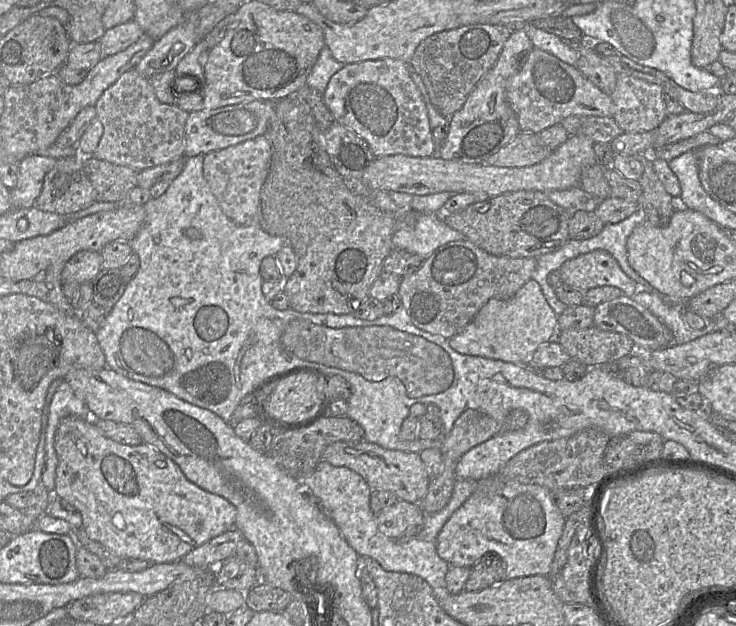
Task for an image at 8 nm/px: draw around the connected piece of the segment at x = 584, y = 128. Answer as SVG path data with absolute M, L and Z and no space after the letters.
M569 116L560 124L569 136L585 135L594 143L610 144L612 140L624 133L612 117Z

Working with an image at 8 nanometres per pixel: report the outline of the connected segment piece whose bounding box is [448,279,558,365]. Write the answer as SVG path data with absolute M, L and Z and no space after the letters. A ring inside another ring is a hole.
M529 280L511 298L491 299L473 320L448 339L453 350L469 356L529 365L535 351L558 334L558 315L547 303L538 282Z

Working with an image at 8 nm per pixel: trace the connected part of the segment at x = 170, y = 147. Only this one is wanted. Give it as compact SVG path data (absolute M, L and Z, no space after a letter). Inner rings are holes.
M136 69L123 73L96 102L103 135L92 156L142 171L184 156L185 125L189 112L159 101L149 78Z

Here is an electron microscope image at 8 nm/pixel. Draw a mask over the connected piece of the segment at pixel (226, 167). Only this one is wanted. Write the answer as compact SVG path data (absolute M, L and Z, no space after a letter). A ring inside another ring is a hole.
M267 135L204 155L203 174L222 211L239 225L261 223L260 193L270 171L272 147Z

